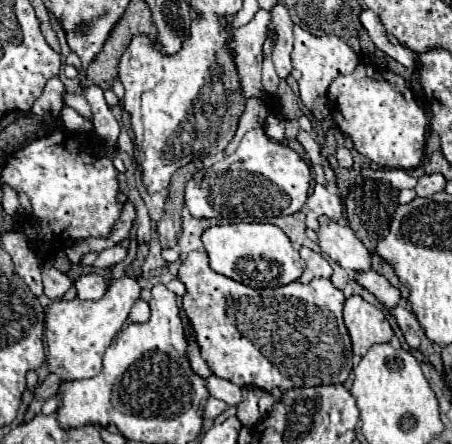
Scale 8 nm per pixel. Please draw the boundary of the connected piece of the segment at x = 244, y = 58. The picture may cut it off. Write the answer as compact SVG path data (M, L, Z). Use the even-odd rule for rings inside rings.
M260 9L253 20L233 30L231 48L235 52L235 64L239 68L245 98L257 98L257 100L269 98L269 94L263 90L261 84L261 62L270 19L271 14Z

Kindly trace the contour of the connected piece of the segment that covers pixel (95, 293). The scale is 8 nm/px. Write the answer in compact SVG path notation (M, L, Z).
M85 274L75 280L75 288L77 288L77 298L99 300L107 290L107 282L99 274Z

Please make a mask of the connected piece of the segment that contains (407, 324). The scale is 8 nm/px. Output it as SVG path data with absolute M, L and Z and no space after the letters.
M399 302L395 308L393 308L393 318L405 338L405 342L411 346L411 348L419 348L419 334L421 334L421 326L415 318L415 314L405 306L405 302Z

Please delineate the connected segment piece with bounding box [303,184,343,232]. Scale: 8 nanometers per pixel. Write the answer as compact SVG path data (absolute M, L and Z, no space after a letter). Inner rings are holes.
M315 184L313 194L303 204L303 212L307 216L307 228L317 232L321 216L327 216L327 218L331 218L335 222L341 220L343 204L341 204L341 198L337 194L331 194L331 192L325 190L325 186Z

